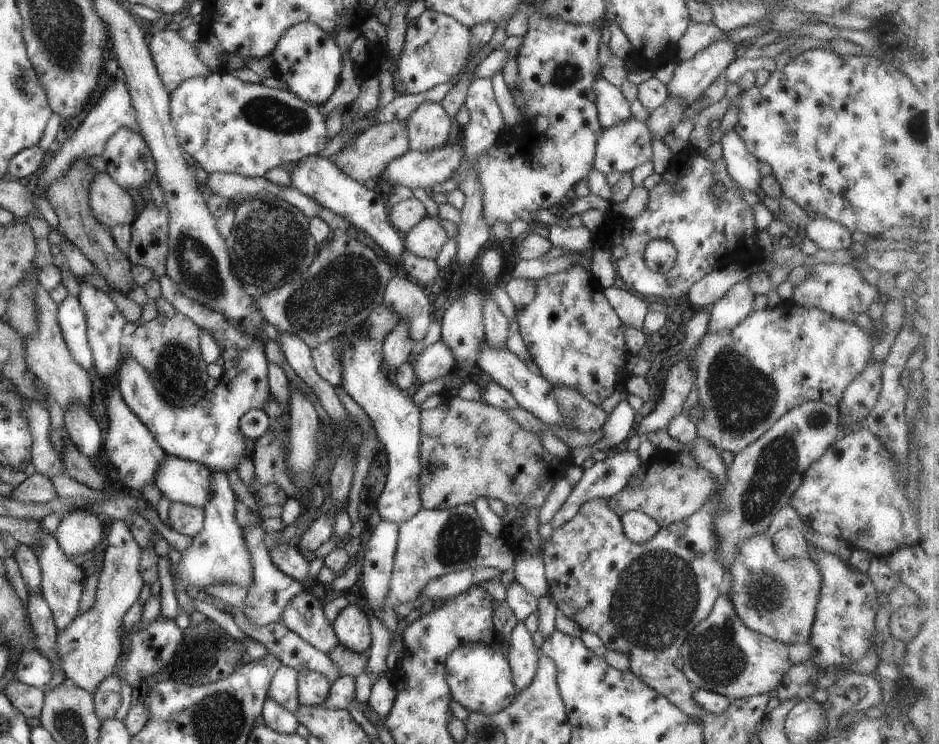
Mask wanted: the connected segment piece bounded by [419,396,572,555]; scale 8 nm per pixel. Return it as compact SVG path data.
M446 396L437 407L421 410L420 427L421 473L419 474L422 509L449 509L461 504L474 504L480 496L498 498L505 502L503 520L504 544L517 555L522 551L535 553L541 548L538 533L538 512L554 484L566 474L570 459L557 458L541 443L541 438L520 426L506 411L479 399L469 401L461 397Z

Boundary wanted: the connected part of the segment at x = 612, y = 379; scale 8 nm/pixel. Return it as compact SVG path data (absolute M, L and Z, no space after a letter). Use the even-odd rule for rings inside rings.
M574 263L568 270L547 274L536 282L537 293L534 300L516 313L519 332L532 356L533 367L552 386L562 383L599 406L614 394L616 382L622 372L626 373L627 378L630 376L627 370L627 358L630 353L622 330L624 323L603 294L603 286L583 263Z

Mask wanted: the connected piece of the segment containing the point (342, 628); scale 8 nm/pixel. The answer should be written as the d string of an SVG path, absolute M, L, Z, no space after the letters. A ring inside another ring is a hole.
M358 603L342 609L332 624L339 643L354 653L368 652L372 644L369 618Z

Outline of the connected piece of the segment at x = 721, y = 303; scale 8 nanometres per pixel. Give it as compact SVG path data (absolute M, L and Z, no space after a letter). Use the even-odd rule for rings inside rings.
M748 279L737 282L711 308L711 319L706 333L732 330L753 310L754 298Z

